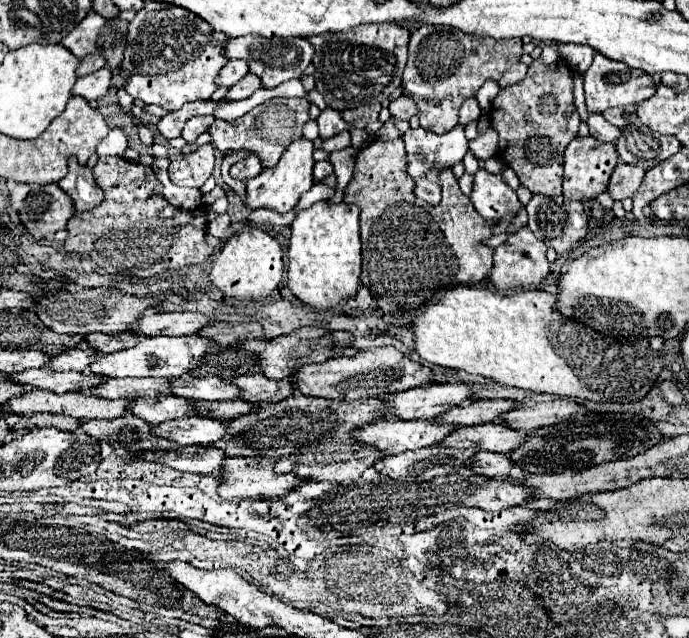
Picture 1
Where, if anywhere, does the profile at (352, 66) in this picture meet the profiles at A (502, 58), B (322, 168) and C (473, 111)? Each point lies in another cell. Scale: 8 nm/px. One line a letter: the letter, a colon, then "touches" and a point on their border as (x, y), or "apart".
A: touches (406, 57)
B: apart
C: apart

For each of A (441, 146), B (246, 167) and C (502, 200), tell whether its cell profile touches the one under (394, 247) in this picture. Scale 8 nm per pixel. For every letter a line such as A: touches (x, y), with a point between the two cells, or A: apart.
A: touches (414, 182)
B: apart
C: touches (478, 213)

